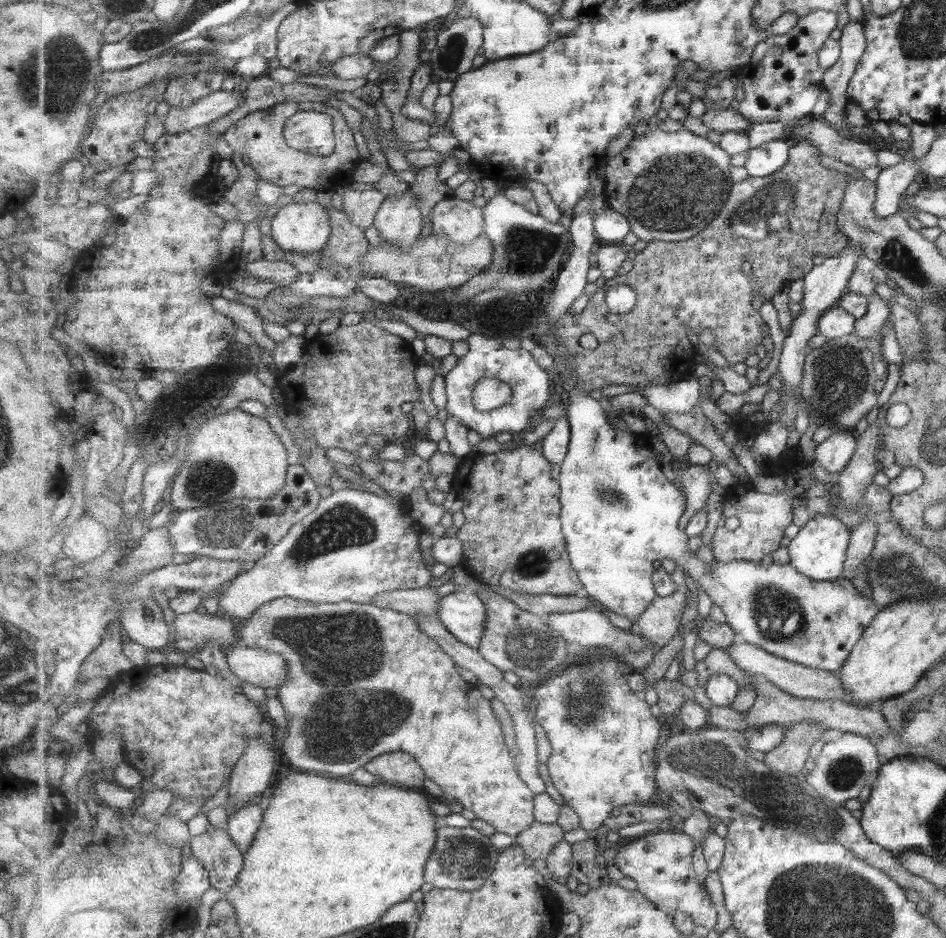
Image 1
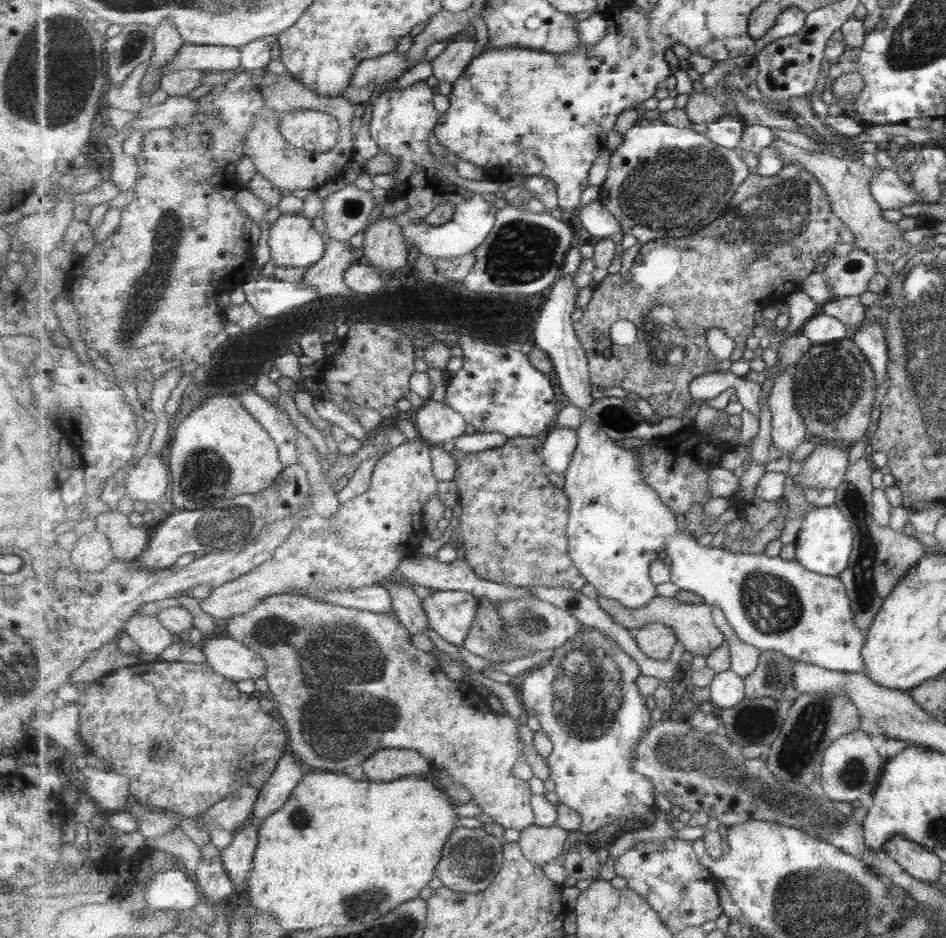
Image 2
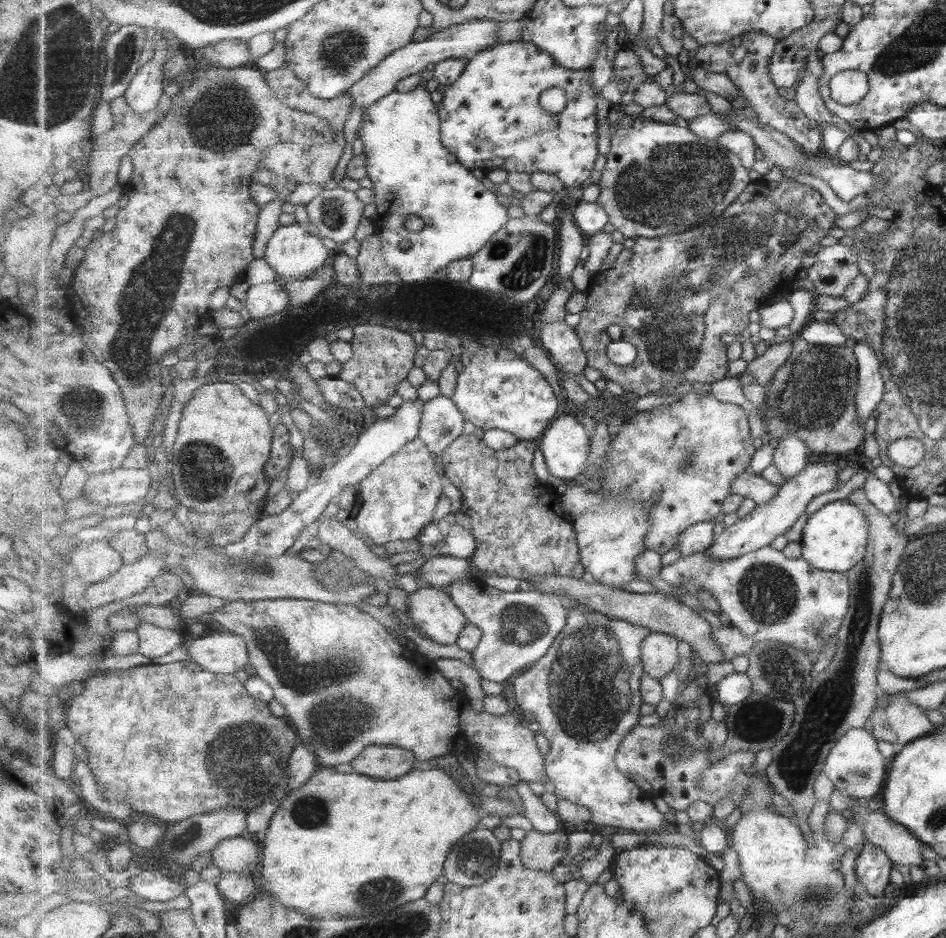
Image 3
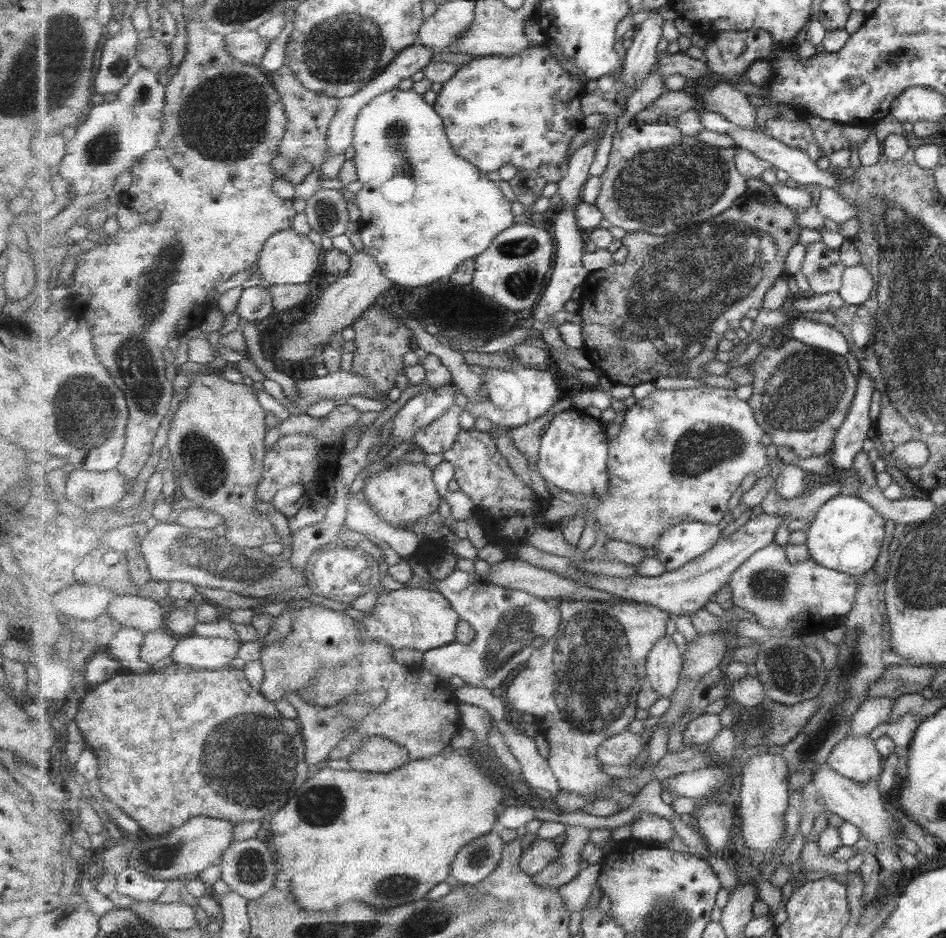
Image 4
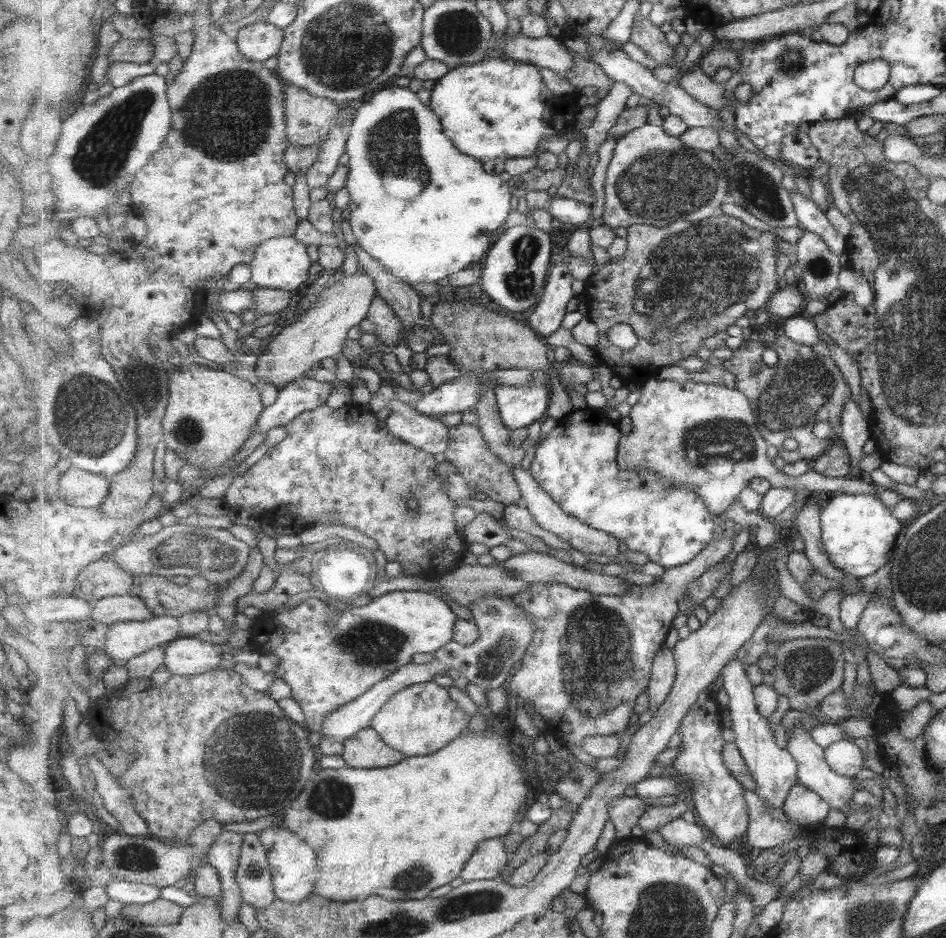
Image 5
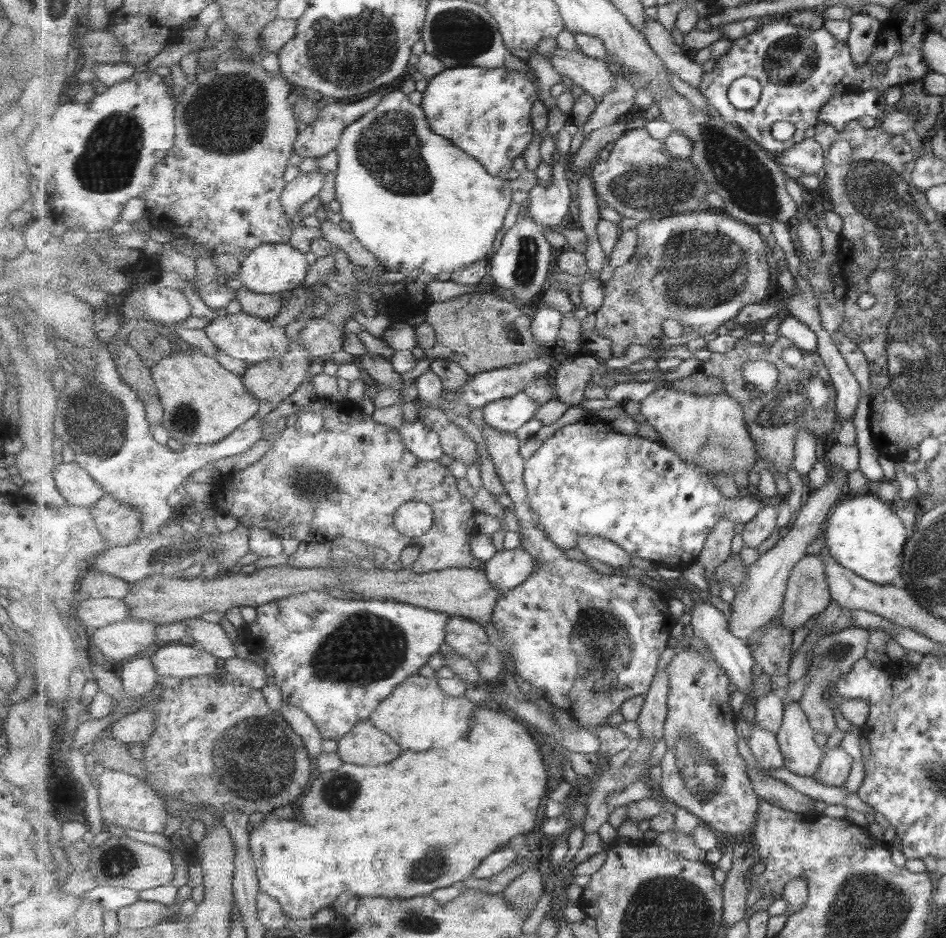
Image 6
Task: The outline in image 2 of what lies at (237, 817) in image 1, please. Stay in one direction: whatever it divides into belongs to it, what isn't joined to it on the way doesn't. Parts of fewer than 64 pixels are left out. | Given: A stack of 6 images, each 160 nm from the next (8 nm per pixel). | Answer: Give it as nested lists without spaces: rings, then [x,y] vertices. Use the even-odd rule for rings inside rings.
[[[250,819],[242,830],[237,830],[233,844],[229,848],[222,850],[221,859],[224,867],[227,868],[229,876],[232,877],[234,886],[245,885],[248,874],[253,870],[255,855],[260,841],[259,827],[255,826],[254,819]]]

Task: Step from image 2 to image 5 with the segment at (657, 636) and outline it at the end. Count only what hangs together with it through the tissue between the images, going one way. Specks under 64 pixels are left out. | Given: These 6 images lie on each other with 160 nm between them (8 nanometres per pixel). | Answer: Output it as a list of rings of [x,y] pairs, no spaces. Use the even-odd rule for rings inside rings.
[[[666,646],[657,653],[652,669],[652,679],[648,689],[650,711],[656,712],[671,695],[677,679],[676,654],[673,648]]]

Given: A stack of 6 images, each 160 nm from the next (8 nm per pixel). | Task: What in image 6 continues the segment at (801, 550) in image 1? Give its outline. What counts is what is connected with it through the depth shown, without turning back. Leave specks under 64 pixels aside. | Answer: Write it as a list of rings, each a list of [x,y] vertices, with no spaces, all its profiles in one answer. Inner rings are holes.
[[[867,492],[861,496],[843,497],[832,511],[823,537],[830,555],[843,569],[879,586],[890,585],[891,580],[899,578],[904,546],[910,539],[901,520],[889,510],[889,506]]]

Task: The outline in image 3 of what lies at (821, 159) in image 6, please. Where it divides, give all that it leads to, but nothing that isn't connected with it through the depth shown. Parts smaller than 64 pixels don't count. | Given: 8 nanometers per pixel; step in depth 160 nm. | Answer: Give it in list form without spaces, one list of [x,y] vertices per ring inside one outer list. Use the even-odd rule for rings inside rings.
[[[752,30],[721,44],[711,43],[699,47],[696,60],[703,68],[729,76],[742,92],[743,99],[756,113],[760,123],[771,126],[793,139],[807,155],[819,156],[824,153],[822,128],[814,124],[794,100],[784,100],[779,95],[779,87],[772,81],[769,65],[778,41],[770,34]]]

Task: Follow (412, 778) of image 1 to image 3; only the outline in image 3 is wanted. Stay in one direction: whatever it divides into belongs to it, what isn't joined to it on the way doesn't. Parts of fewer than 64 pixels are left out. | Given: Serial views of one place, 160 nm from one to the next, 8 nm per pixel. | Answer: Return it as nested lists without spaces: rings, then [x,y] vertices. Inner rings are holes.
[[[382,744],[369,745],[351,765],[355,772],[381,780],[395,780],[419,767],[411,750]]]

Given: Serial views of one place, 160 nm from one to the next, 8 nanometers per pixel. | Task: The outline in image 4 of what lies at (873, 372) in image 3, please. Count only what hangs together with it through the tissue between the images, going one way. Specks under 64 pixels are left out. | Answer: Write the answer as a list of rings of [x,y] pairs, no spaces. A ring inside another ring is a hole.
[[[859,370],[851,410],[836,434],[829,462],[832,466],[836,466],[837,470],[840,470],[839,475],[850,473],[853,457],[861,450],[862,442],[866,438],[866,432],[873,423],[868,416],[869,401],[874,390],[870,380],[868,374]]]

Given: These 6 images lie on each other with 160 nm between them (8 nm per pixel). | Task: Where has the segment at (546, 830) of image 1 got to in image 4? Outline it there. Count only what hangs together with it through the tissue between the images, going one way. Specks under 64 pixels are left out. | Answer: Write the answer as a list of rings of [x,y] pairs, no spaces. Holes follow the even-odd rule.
[[[537,839],[529,850],[524,851],[520,867],[526,873],[535,877],[542,870],[545,870],[562,851],[562,839],[545,840]]]

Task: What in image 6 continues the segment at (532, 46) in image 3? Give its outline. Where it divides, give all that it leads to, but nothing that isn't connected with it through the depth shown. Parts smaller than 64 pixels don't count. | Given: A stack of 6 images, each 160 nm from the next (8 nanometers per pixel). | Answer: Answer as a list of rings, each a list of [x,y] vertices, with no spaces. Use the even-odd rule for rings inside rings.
[[[460,66],[446,68],[428,80],[423,92],[421,105],[428,116],[429,125],[437,135],[447,137],[461,151],[468,153],[485,166],[492,176],[508,180],[509,172],[513,170],[515,158],[524,157],[525,150],[535,138],[535,128],[531,122],[532,108],[537,96],[536,72],[519,72],[508,68],[483,68],[480,66]]]

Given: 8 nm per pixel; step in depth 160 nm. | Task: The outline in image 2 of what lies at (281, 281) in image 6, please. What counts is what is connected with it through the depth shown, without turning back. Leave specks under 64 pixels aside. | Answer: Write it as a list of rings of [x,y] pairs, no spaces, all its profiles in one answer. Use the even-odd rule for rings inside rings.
[[[302,212],[282,214],[270,225],[269,232],[270,256],[276,267],[285,266],[309,270],[325,256],[327,245],[321,235],[321,226],[317,221],[305,218]]]

